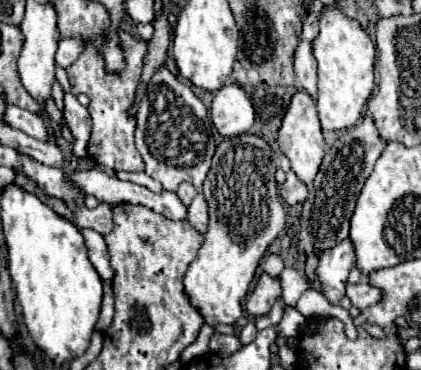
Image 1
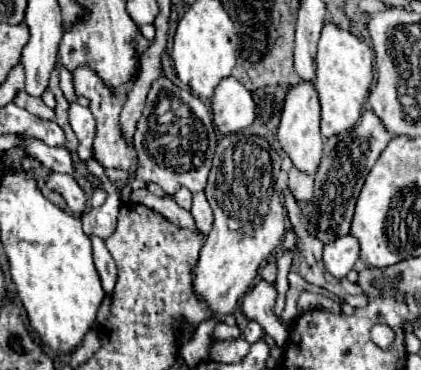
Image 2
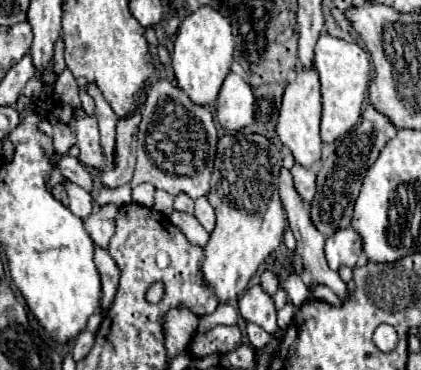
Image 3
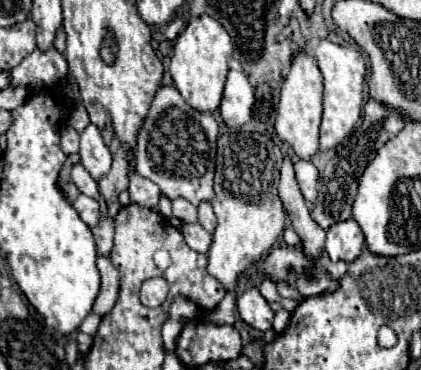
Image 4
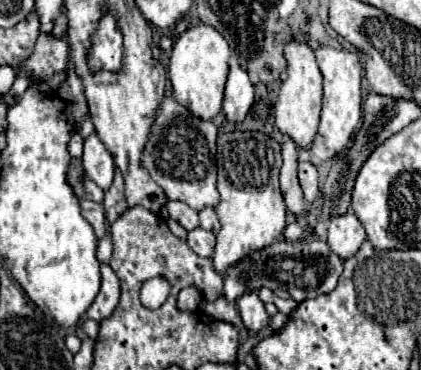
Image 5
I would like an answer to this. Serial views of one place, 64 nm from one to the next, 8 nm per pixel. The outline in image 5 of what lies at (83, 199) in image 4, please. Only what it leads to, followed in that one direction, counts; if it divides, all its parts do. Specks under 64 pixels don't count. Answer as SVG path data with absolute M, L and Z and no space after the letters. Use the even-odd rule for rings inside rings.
M82 200L82 216L92 224L96 238L104 238L108 232L108 224L106 224L106 212L102 204L96 204L92 200Z

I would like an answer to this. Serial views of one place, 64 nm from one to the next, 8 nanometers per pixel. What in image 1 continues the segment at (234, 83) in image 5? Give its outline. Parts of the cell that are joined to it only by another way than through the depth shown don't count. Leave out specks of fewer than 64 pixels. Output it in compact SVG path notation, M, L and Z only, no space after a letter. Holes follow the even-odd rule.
M234 82L224 84L212 100L212 122L224 138L238 136L254 124L254 108L250 96Z

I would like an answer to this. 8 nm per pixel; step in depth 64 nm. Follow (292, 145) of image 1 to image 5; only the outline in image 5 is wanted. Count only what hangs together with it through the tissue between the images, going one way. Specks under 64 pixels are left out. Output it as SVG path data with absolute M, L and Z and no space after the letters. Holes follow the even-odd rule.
M292 38L284 46L284 58L286 58L286 80L280 86L276 104L274 104L274 116L276 126L282 134L290 136L300 148L308 148L316 136L318 118L320 118L320 104L322 104L322 80L320 70L314 58L314 48L308 44L308 40Z

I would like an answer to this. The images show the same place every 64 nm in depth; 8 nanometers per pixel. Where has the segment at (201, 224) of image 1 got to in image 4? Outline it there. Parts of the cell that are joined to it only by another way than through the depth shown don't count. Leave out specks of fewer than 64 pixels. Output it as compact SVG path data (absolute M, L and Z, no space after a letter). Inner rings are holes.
M204 202L204 204L198 206L198 222L208 232L214 232L214 228L216 228L216 216L214 216L214 210L212 210L212 204L210 202Z

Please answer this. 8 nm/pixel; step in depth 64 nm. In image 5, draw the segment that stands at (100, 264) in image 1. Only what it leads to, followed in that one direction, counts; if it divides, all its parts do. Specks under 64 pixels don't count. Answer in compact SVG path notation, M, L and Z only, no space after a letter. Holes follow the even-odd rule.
M102 264L100 270L102 270L102 286L100 286L96 300L92 302L92 306L86 312L86 318L96 320L96 322L110 318L120 302L120 282L118 282L116 274L106 264Z

